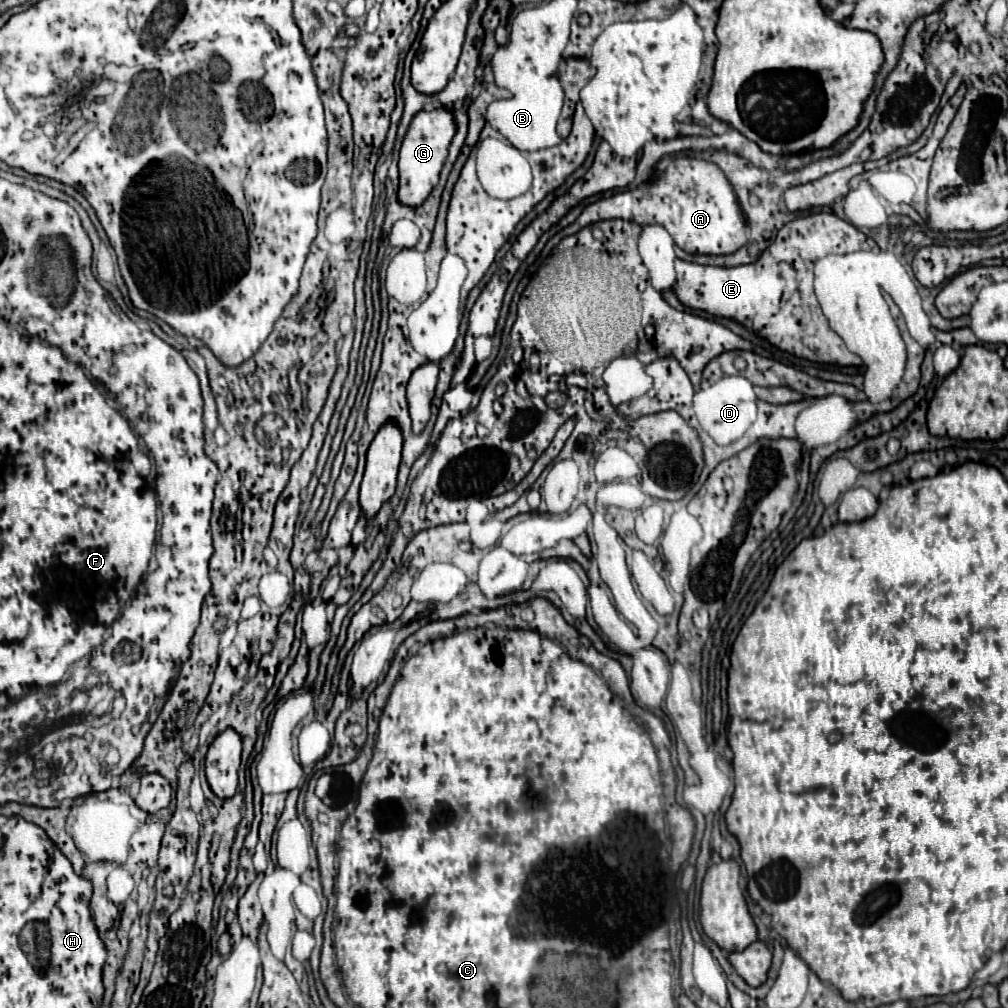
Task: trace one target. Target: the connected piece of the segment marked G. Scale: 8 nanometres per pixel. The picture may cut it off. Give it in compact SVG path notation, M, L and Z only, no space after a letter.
M436 108L432 112L418 112L410 122L408 134L400 148L400 188L398 188L398 202L410 208L418 208L430 196L434 186L438 184L440 170L448 156L448 146L456 134L454 116L448 110Z

